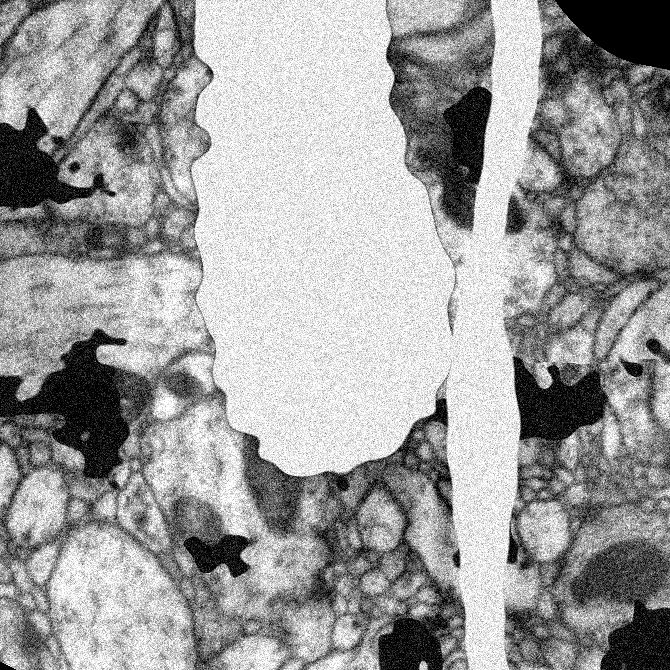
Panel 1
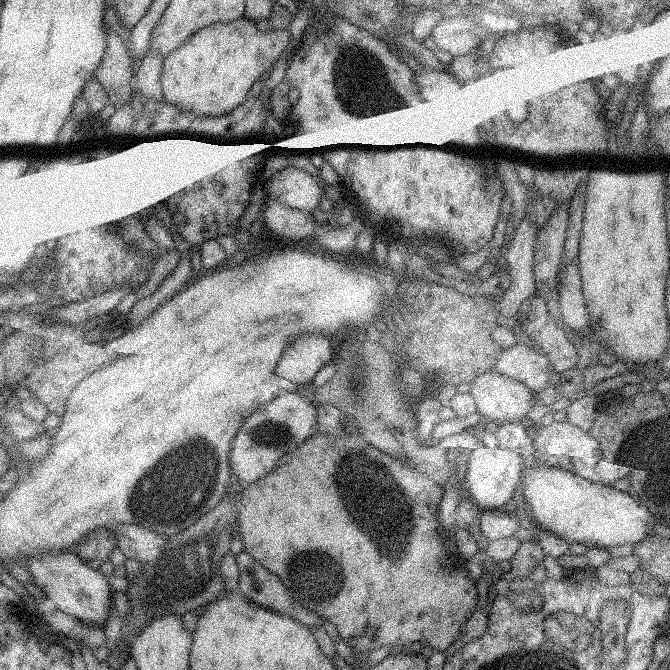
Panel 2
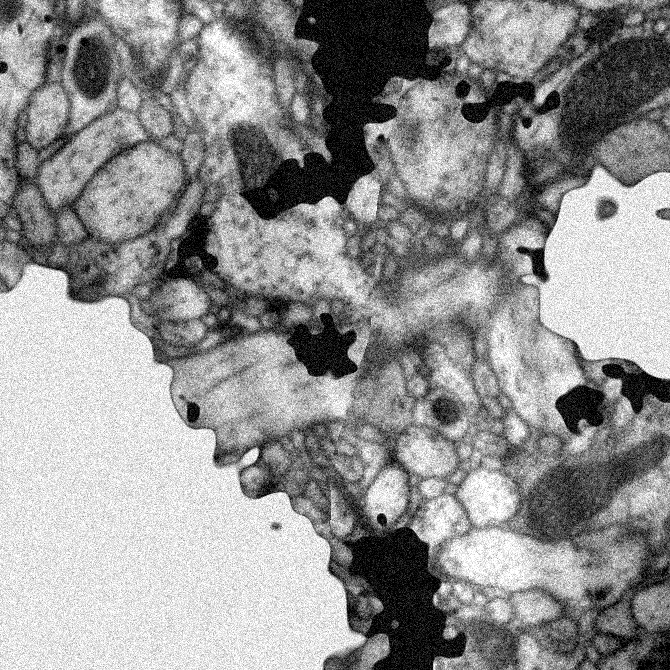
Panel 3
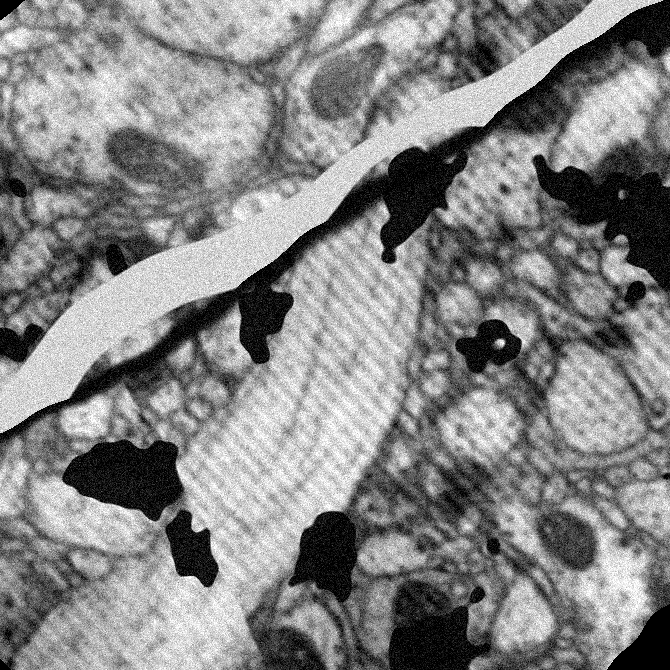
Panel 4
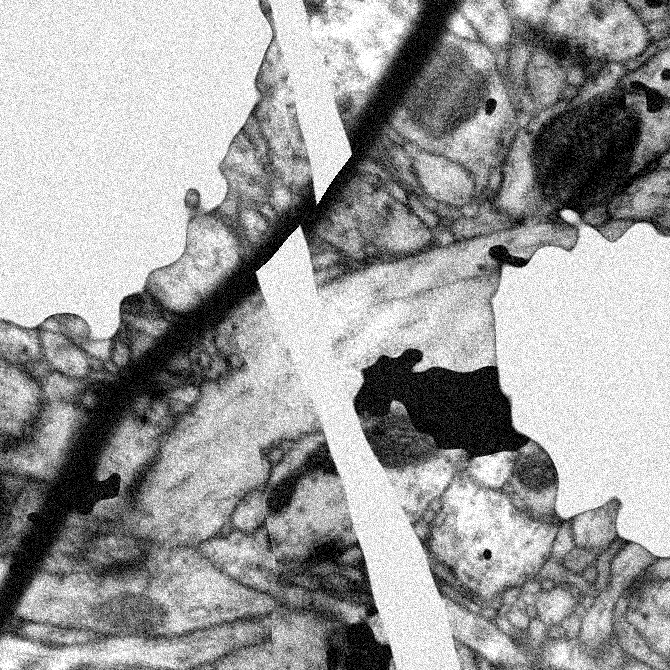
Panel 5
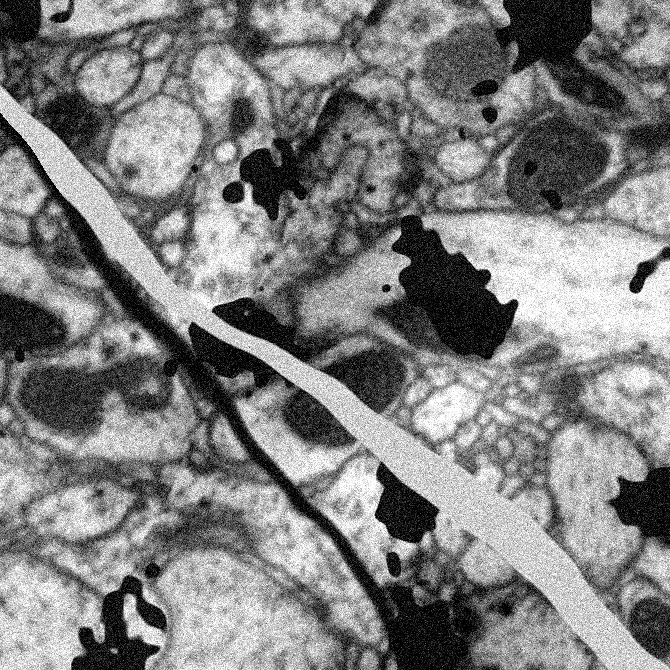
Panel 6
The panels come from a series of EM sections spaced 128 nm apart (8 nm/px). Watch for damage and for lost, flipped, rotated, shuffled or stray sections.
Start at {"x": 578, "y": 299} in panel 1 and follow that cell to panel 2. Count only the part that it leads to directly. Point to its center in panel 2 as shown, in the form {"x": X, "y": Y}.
{"x": 519, "y": 256}

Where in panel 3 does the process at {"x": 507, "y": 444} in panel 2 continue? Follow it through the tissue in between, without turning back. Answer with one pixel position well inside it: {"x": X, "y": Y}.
{"x": 444, "y": 517}

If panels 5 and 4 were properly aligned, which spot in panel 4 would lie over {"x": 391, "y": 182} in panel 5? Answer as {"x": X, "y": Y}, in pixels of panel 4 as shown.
{"x": 415, "y": 528}

